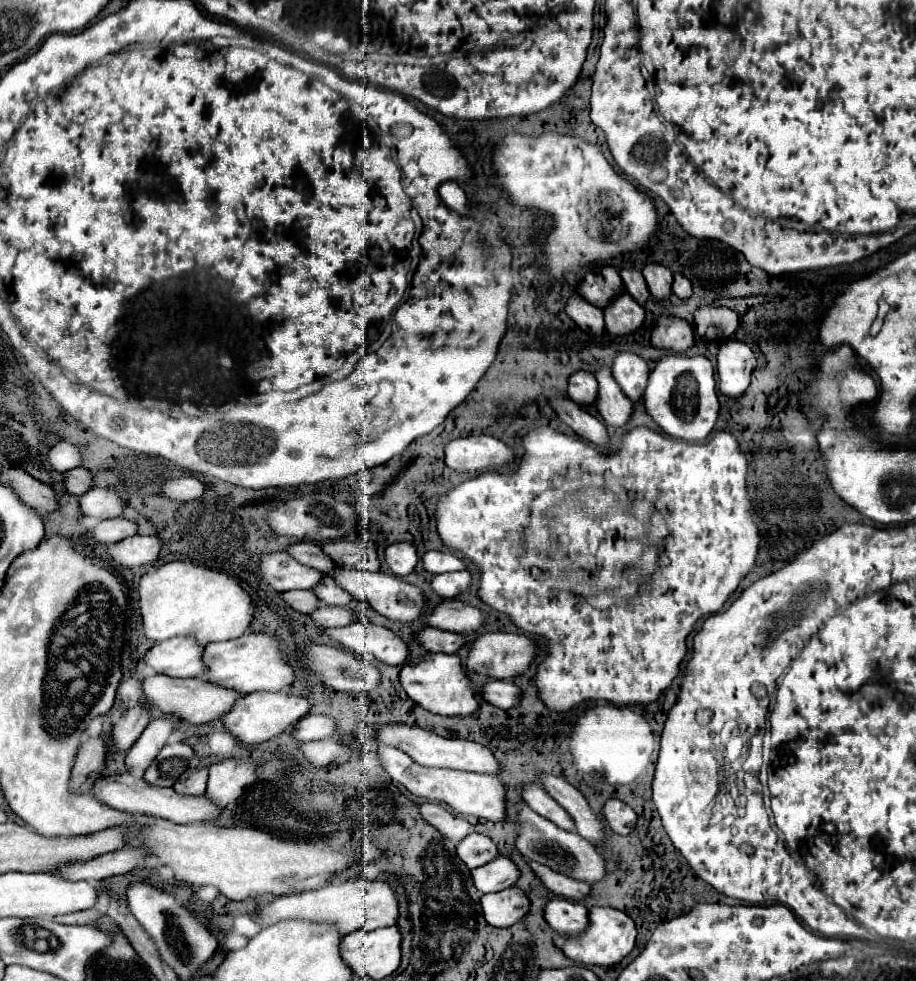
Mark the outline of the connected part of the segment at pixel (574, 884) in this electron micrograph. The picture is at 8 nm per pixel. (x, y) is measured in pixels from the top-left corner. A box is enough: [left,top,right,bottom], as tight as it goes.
[526,860,590,900]

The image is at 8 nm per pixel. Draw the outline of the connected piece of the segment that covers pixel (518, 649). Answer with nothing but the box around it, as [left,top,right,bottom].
[466,632,536,680]

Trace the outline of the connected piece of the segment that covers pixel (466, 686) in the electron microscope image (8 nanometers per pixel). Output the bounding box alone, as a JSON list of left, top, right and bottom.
[400,654,480,716]

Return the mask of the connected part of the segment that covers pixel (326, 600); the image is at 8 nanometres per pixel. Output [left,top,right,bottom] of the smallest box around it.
[312,576,352,606]

